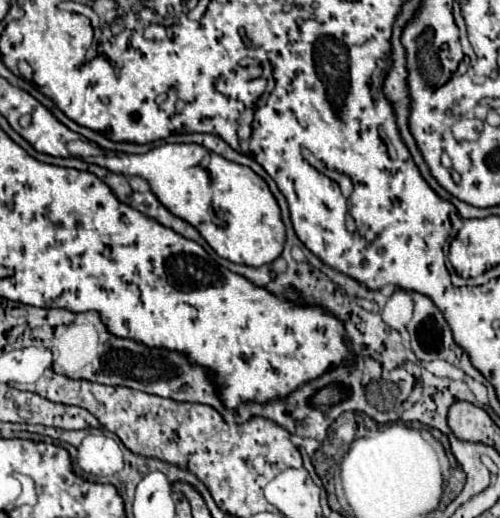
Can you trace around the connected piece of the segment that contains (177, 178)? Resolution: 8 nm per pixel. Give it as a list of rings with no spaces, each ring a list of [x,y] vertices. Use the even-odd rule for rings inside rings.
[[[163,144],[145,154],[105,152],[105,156],[89,157],[88,162],[117,174],[145,178],[159,202],[195,226],[207,244],[225,260],[263,266],[273,262],[283,250],[285,226],[267,182],[251,168],[207,152],[199,144]],[[205,156],[209,158],[207,168],[201,166]]]

